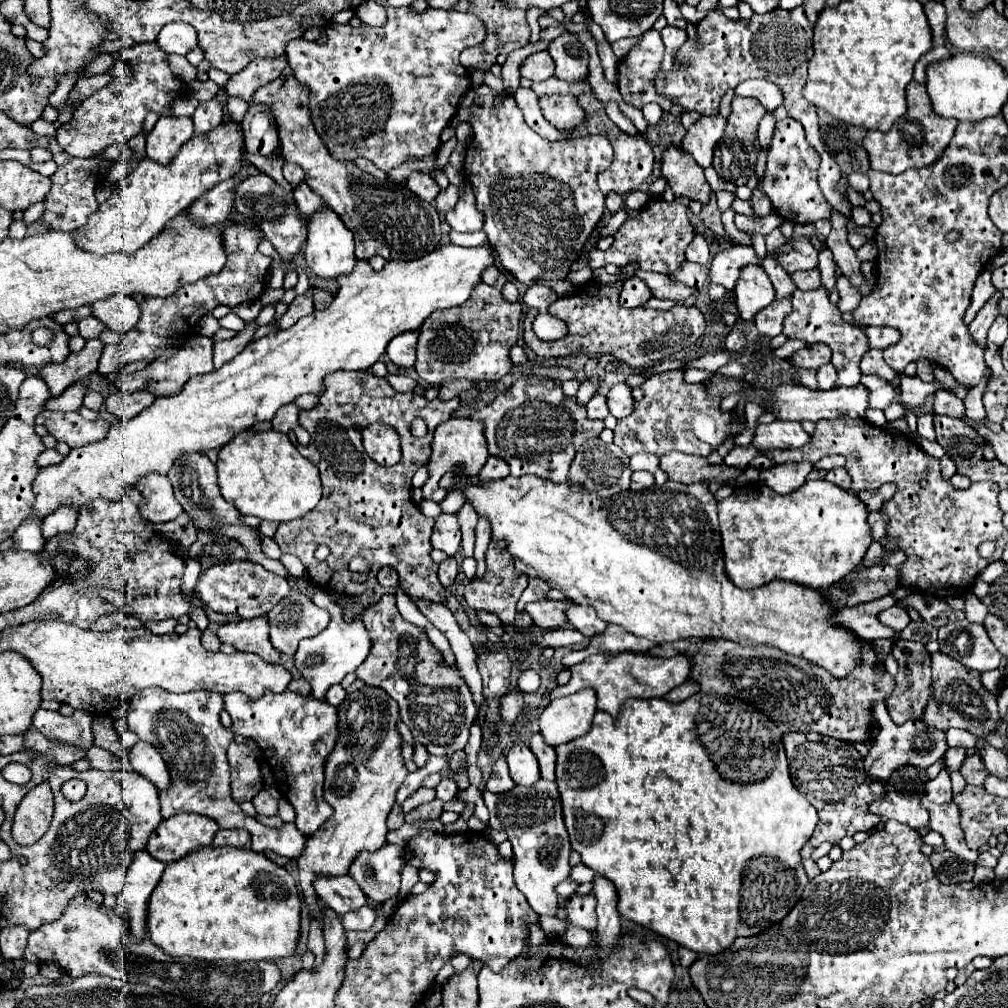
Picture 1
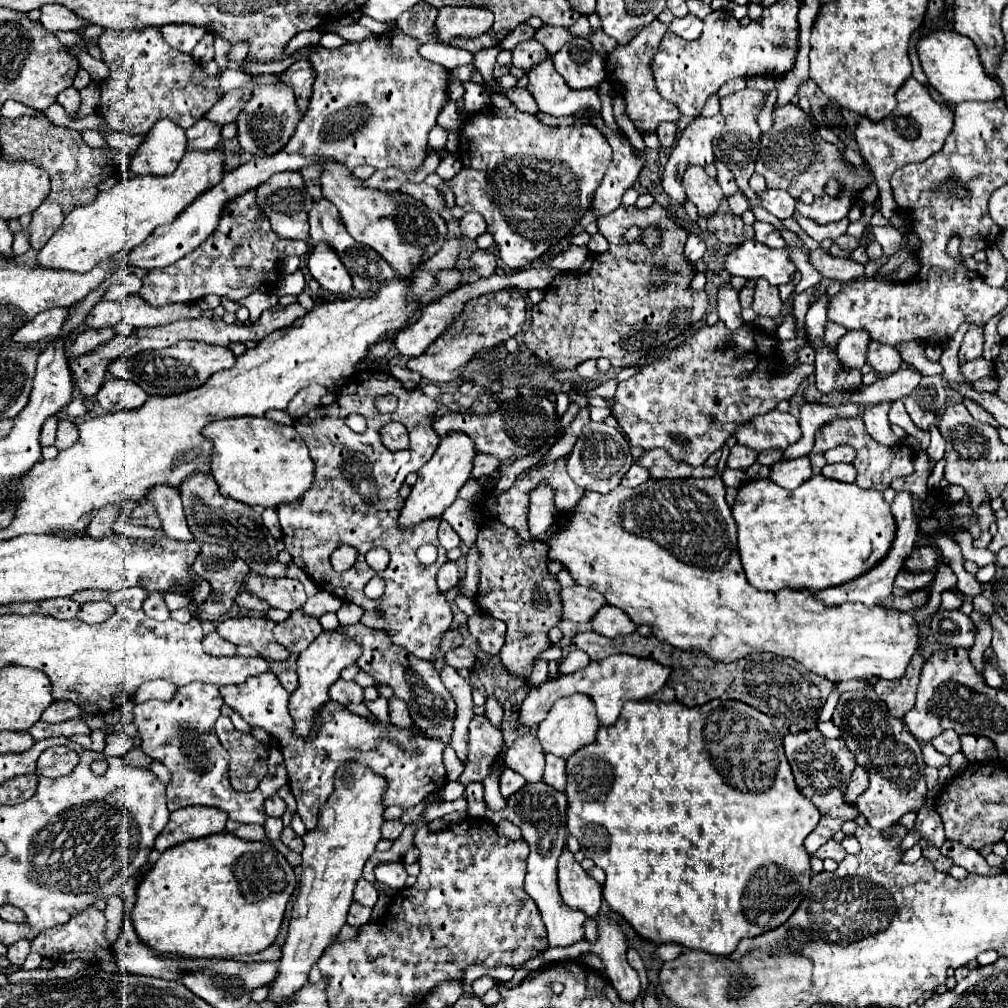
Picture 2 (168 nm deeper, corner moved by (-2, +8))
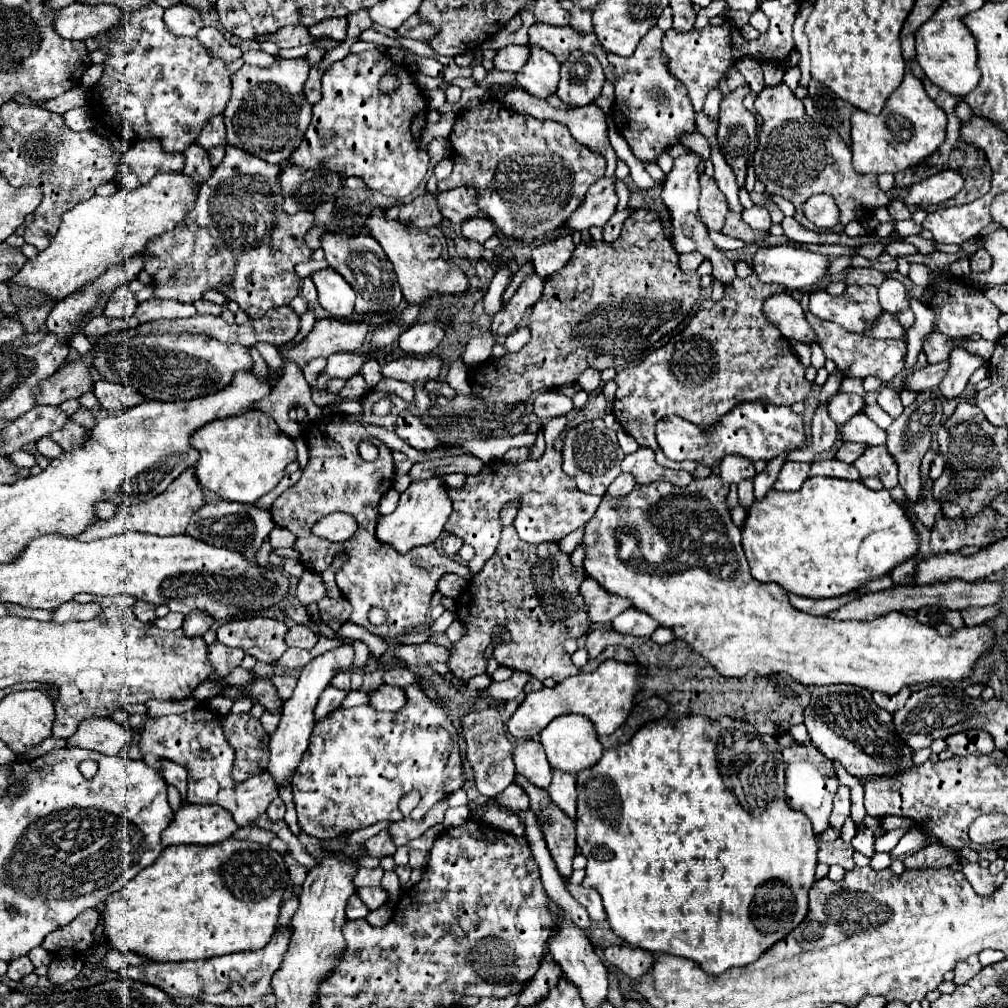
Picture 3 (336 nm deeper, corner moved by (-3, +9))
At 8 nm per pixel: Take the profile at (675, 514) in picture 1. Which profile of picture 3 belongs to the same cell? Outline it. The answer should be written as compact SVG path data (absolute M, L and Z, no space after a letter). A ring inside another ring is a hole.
M711 474L683 488L669 482L653 482L649 486L637 484L627 496L603 496L595 516L585 524L583 540L579 542L585 548L585 572L609 594L631 600L637 610L649 614L663 628L671 628L677 640L683 640L701 654L723 676L787 672L803 684L855 684L867 690L897 694L909 684L963 680L971 674L975 660L993 648L993 632L987 626L963 626L943 638L935 628L903 612L889 612L861 622L813 616L793 608L787 590L751 578L743 558L741 530L733 524L727 508L727 494L729 484ZM621 536L637 538L637 558L625 560L619 556Z

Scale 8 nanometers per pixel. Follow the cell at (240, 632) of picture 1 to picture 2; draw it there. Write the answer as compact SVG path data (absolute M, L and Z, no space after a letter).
M236 617L236 619L224 619L216 627L216 631L222 639L234 645L250 645L264 659L284 661L288 659L290 653L272 637L274 625L276 623L266 617Z

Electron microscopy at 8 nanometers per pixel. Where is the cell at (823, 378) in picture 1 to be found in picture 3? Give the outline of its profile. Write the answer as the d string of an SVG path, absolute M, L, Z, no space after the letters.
M755 274L747 278L735 278L731 286L727 288L721 302L705 300L701 302L697 314L693 320L675 334L665 346L651 352L641 364L621 370L615 376L617 382L617 396L613 402L613 416L623 426L625 432L629 432L639 446L655 450L657 462L663 468L673 470L689 470L695 472L699 462L686 460L673 462L667 460L667 456L661 452L657 440L655 440L655 424L659 418L665 418L669 414L679 414L681 418L693 422L701 430L711 430L717 426L721 416L731 412L735 406L743 402L763 402L763 404L775 404L775 406L791 406L793 402L803 402L811 390L811 382L805 378L805 366L799 362L799 358L793 354L793 348L787 338L781 336L781 332L767 322L763 316L763 302L767 296L775 292L785 292L781 286L767 286L755 278Z

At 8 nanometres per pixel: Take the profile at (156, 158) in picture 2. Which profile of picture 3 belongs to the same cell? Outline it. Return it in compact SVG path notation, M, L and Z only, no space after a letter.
M149 138L143 142L133 142L127 150L127 164L137 174L141 184L147 184L159 172L183 170L183 152L167 154L159 144L159 138Z

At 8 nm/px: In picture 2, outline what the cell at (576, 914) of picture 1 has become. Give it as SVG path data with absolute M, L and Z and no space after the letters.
M566 847L558 857L558 889L568 907L580 909L588 917L598 913L602 903L602 887L586 875L582 865L574 861L574 855Z

